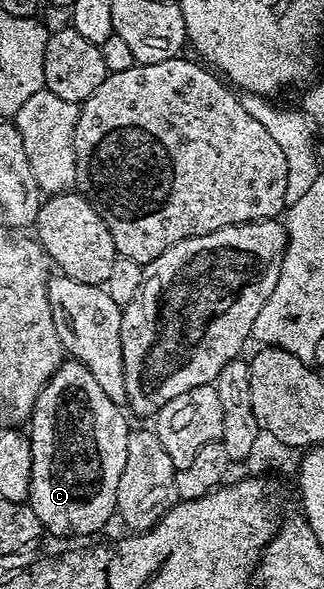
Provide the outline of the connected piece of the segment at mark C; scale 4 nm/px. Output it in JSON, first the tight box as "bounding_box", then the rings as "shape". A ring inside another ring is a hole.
{"bounding_box":[27,360,131,537],"shape":[[[62,360],[60,369],[39,395],[33,416],[27,422],[33,456],[27,503],[35,515],[39,515],[46,534],[85,537],[114,520],[119,479],[127,463],[127,439],[131,432],[128,419],[122,406],[107,399],[107,391],[99,387],[99,379],[95,379],[83,363]]]}

